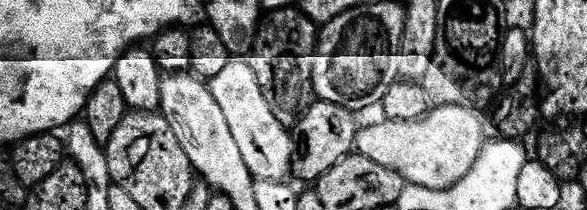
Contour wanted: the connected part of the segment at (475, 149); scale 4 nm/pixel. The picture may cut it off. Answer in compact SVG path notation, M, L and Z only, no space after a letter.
M439 105L419 121L381 119L375 125L363 124L358 131L356 152L372 159L372 163L380 163L380 167L396 171L409 184L447 189L472 171L488 140L482 116L477 109Z

